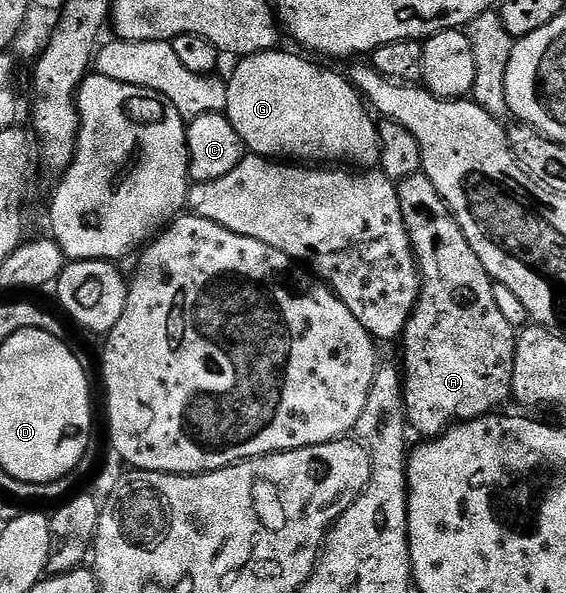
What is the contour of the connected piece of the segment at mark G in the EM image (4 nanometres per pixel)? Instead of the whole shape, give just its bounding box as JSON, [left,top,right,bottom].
[226,49,380,168]

